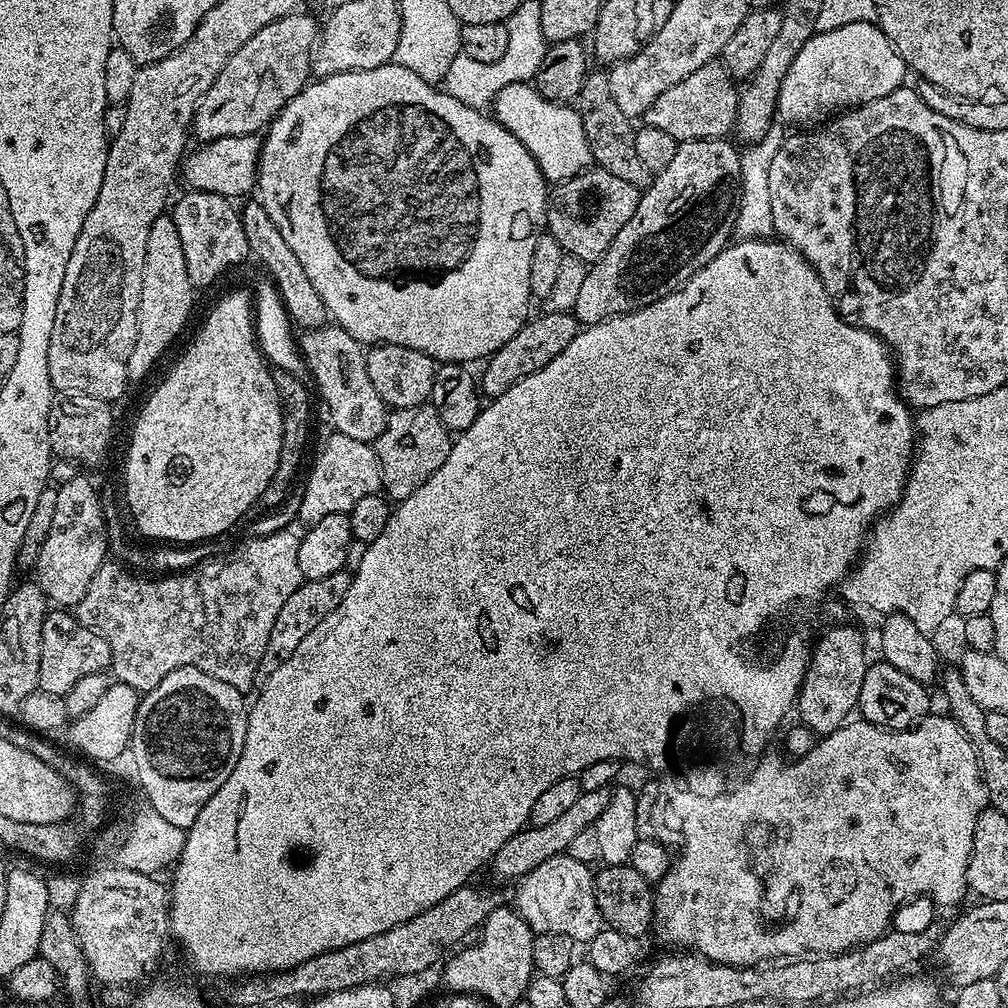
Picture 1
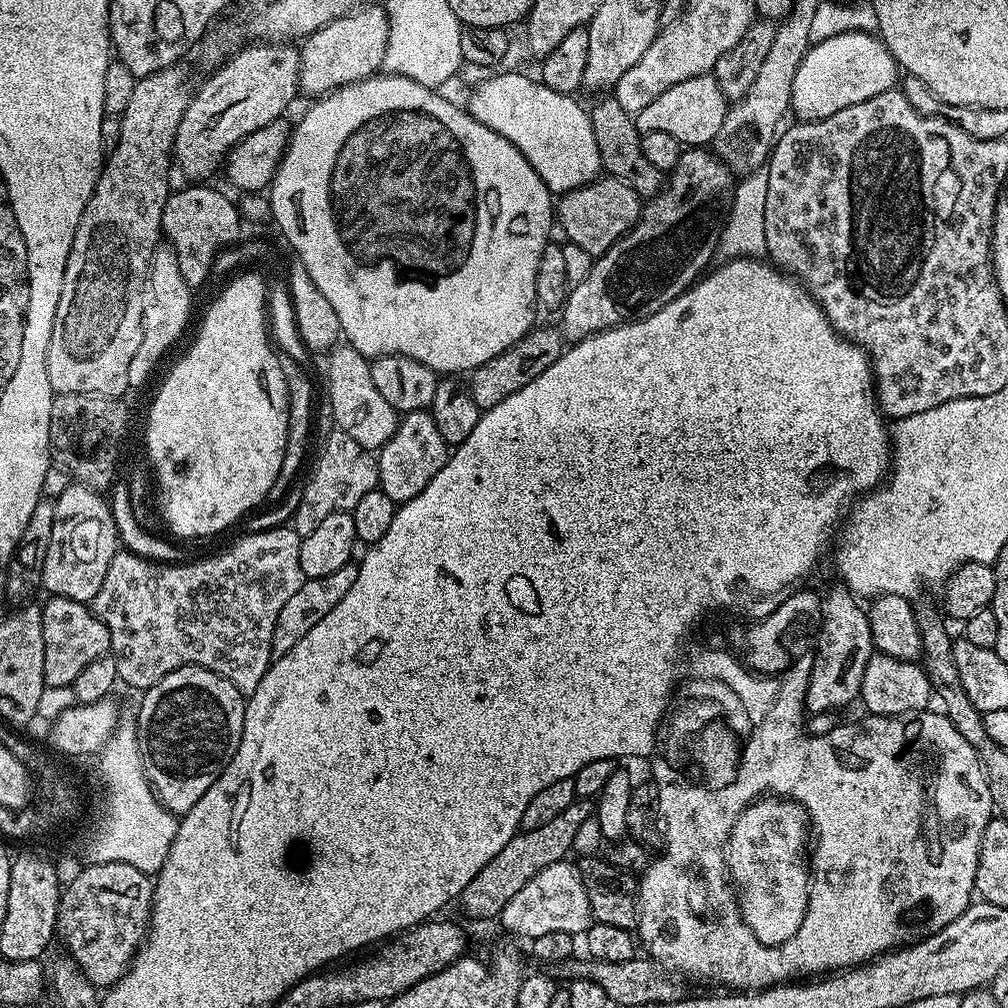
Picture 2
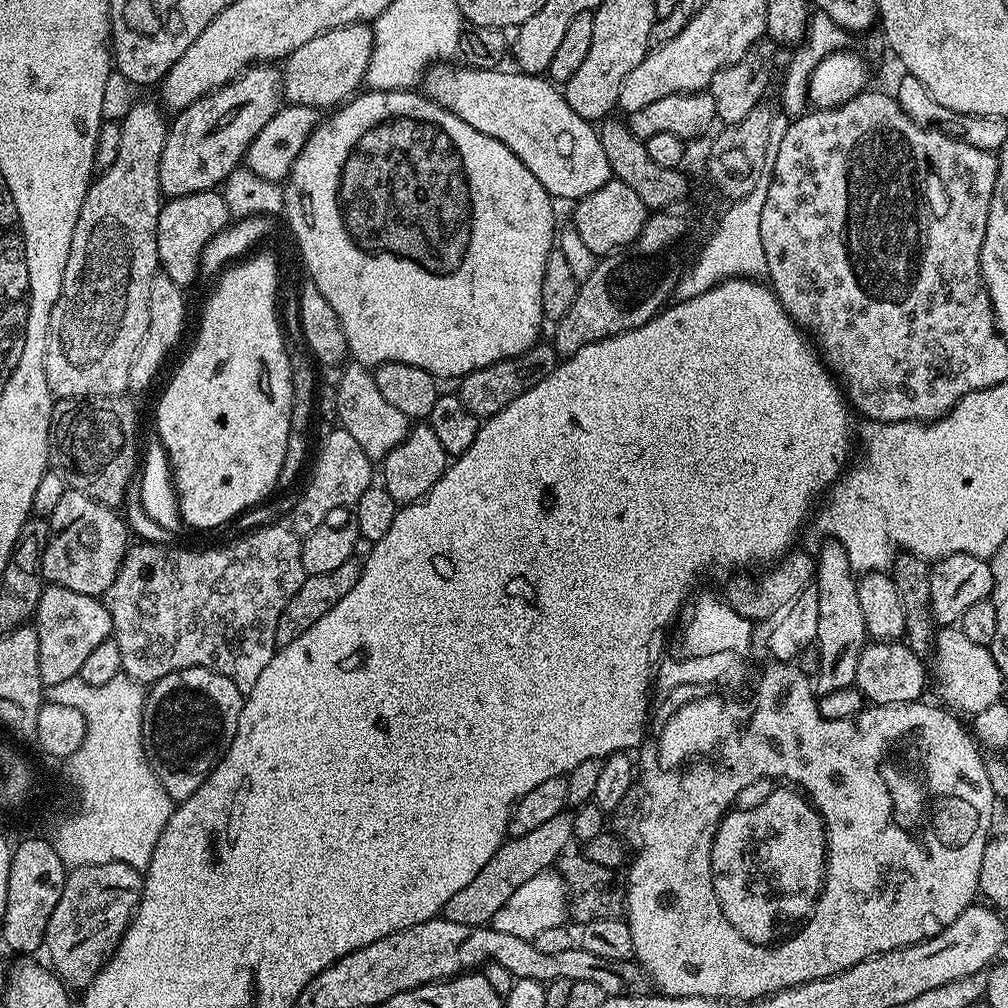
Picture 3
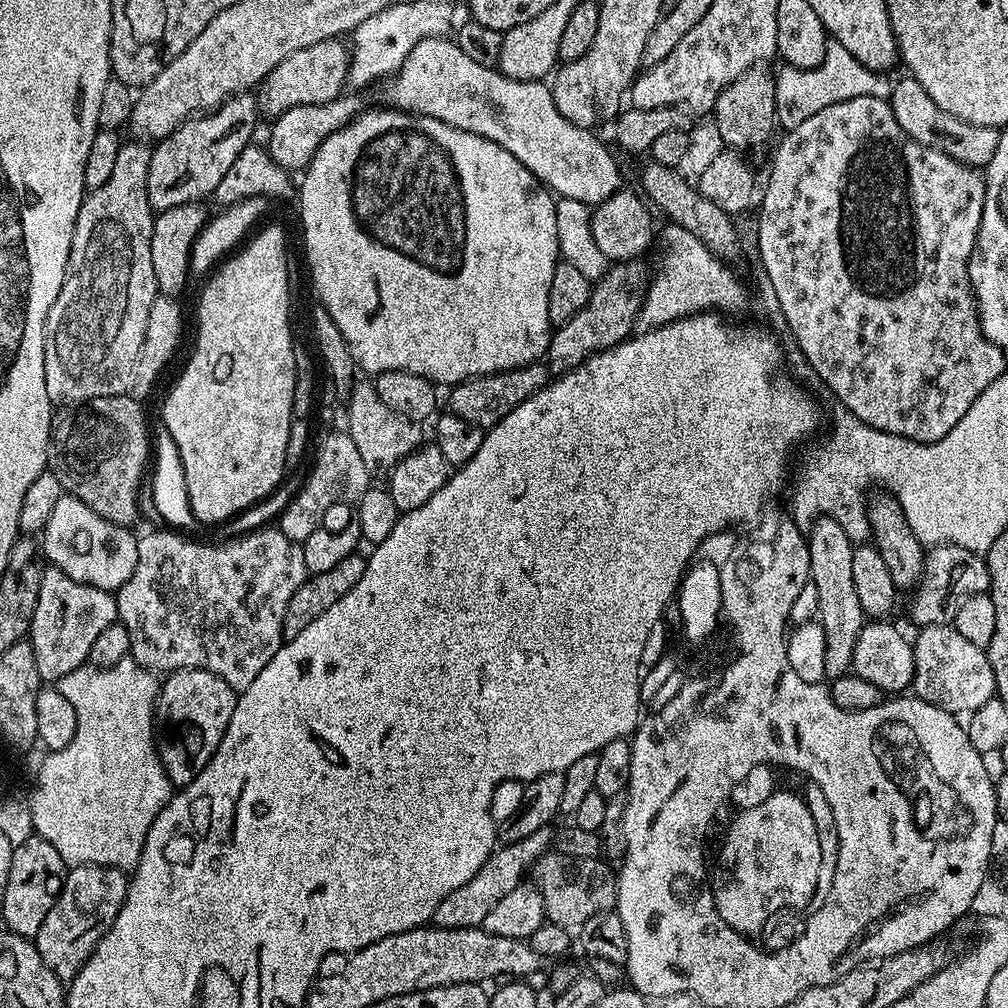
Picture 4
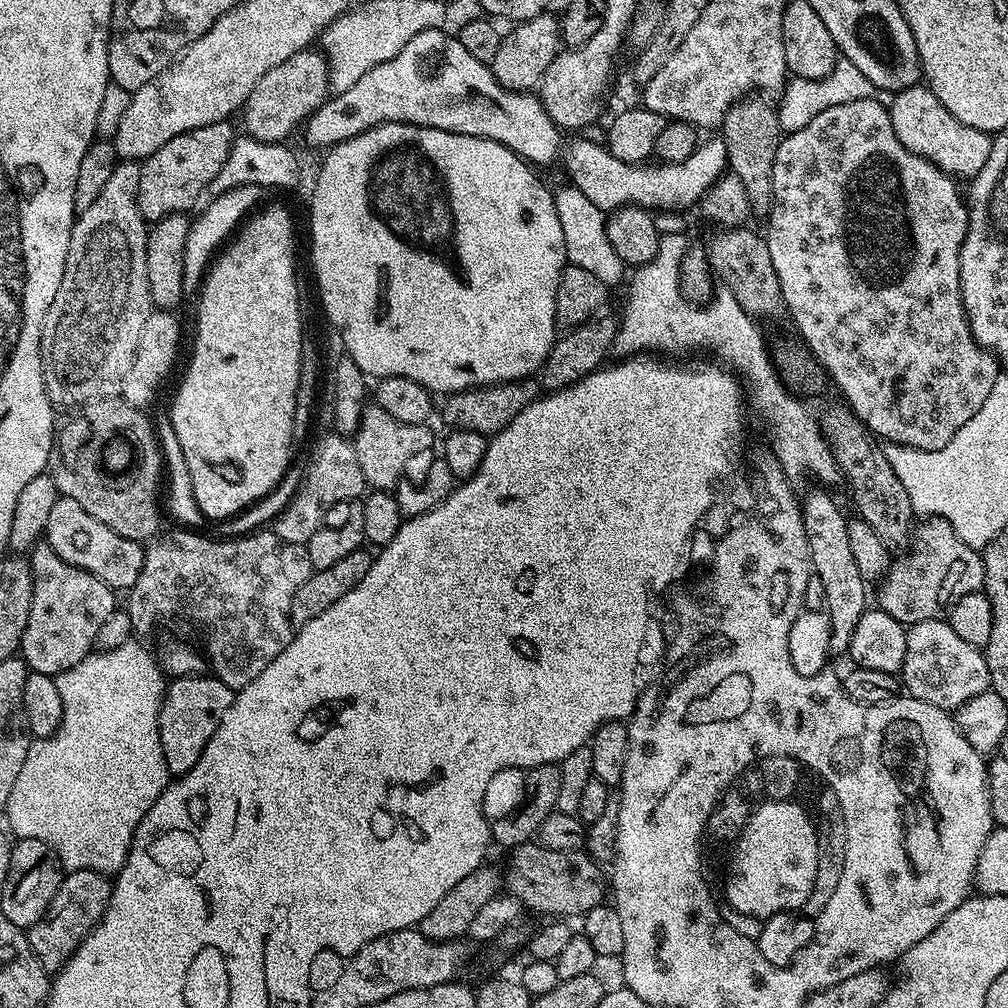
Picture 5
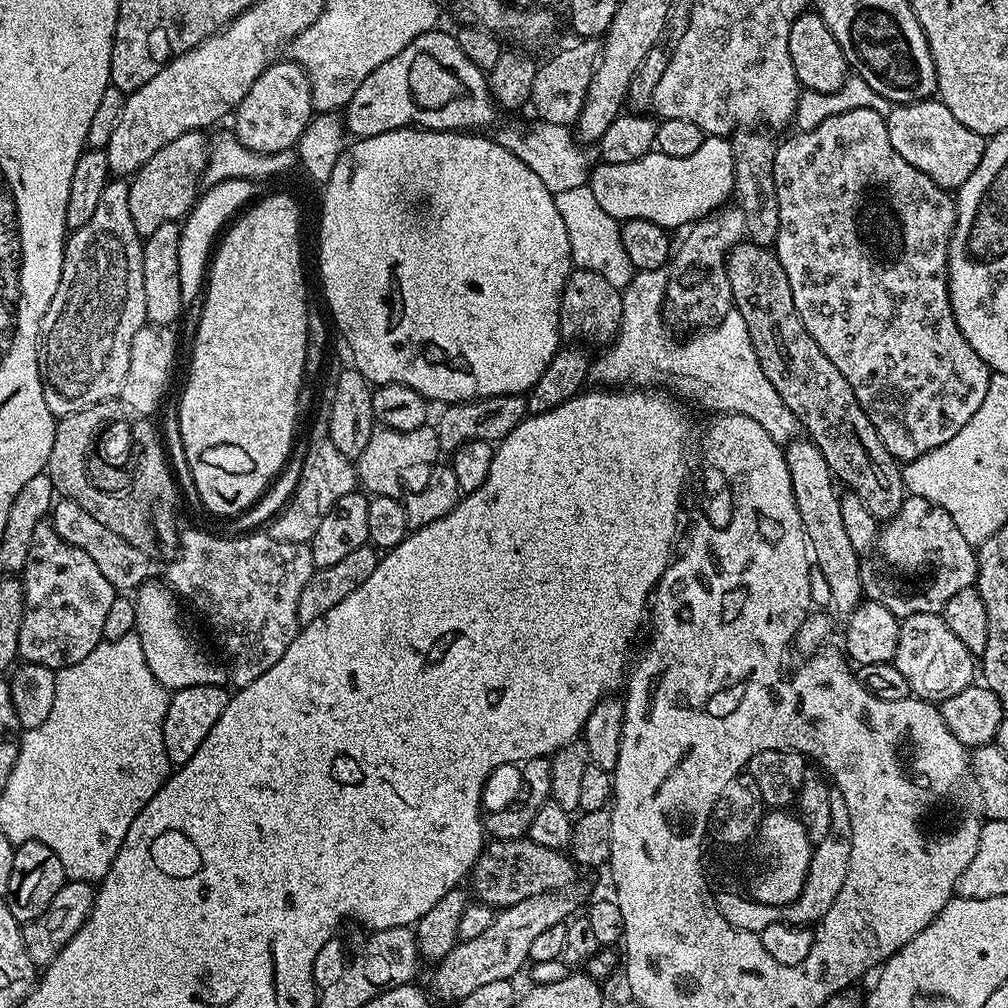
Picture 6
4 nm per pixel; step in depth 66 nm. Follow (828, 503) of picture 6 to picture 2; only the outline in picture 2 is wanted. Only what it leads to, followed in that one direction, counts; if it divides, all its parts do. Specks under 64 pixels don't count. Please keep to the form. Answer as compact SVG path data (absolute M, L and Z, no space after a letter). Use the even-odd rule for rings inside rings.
M837 586L823 597L823 617L815 633L816 661L811 661L808 669L808 693L804 707L809 713L839 713L839 708L847 706L860 695L862 674L866 674L866 662L874 654L870 622L867 611L860 608L861 601L847 588Z

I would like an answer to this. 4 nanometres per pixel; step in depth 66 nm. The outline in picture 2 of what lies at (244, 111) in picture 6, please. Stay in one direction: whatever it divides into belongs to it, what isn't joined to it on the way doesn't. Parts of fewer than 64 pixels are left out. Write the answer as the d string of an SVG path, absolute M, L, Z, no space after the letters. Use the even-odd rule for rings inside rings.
M383 3L357 6L351 13L326 26L322 26L317 32L312 32L303 37L300 49L300 92L303 95L319 98L326 96L336 88L347 84L356 84L359 80L366 80L375 76L383 69L383 55L386 54L388 38L388 16Z

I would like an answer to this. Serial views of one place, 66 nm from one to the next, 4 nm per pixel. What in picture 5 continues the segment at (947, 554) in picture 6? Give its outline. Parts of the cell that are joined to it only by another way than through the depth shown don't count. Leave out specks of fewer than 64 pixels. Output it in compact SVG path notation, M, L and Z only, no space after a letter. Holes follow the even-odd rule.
M924 518L911 533L910 550L889 563L878 587L880 589L874 592L875 599L876 596L880 599L878 607L900 624L911 626L938 620L947 617L958 598L983 589L984 562L981 553L967 545L948 521Z

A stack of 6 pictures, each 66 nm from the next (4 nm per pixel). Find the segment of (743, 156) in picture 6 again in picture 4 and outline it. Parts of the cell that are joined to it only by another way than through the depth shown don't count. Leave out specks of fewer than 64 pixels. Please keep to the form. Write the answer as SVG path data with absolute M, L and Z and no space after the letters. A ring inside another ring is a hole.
M753 66L747 72L742 73L734 82L730 82L718 94L714 117L716 116L716 132L720 135L721 145L732 150L748 150L744 148L760 148L772 136L772 131L777 131L776 107L774 106L774 86L776 81L773 73L763 72L763 67Z

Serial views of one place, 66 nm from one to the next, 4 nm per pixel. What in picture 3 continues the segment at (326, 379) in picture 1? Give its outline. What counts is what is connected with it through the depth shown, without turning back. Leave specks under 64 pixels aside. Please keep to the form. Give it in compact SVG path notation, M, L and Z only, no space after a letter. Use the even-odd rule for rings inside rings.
M352 362L344 370L336 384L336 416L340 419L337 420L339 427L358 441L358 446L366 450L373 462L383 462L390 450L394 450L394 446L398 446L398 442L406 438L410 427L408 416L399 412L395 406L390 406L386 398L382 398L375 375L365 365Z

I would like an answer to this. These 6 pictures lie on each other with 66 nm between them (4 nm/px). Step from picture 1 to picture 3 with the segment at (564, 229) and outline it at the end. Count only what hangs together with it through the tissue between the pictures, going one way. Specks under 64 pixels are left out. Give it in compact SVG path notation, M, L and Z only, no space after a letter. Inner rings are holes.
M615 178L608 180L606 186L602 186L586 198L575 201L572 212L571 227L582 242L585 243L597 258L613 255L621 250L627 249L629 244L639 238L646 226L650 209L626 186L626 182Z

